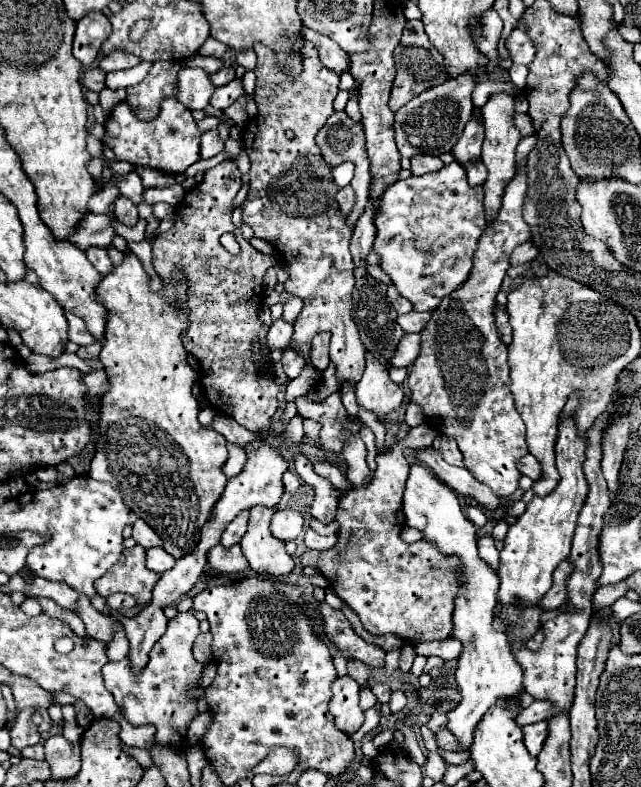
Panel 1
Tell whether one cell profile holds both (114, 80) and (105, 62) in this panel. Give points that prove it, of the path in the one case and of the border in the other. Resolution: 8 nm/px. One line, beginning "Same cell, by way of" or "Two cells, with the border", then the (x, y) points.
Two cells, with the border (107, 74), (109, 72), (131, 69), (132, 67), (138, 65), (138, 63), (140, 63), (141, 60)

